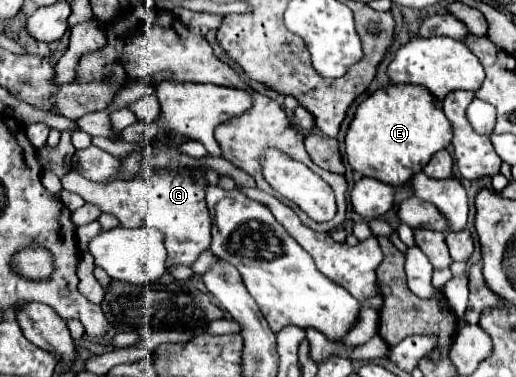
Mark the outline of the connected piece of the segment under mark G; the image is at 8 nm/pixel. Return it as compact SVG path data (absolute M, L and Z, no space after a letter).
M154 167L152 169L152 177L144 179L144 177L134 177L130 181L116 181L116 183L95 183L87 180L82 175L69 171L62 177L62 187L68 191L74 191L78 195L84 197L84 201L96 203L104 213L112 213L122 227L154 227L158 231L162 231L164 235L164 247L168 251L168 267L170 265L190 265L194 263L194 259L210 247L210 215L208 215L208 207L206 207L206 173L208 167L178 167L178 169L170 169L170 167Z

